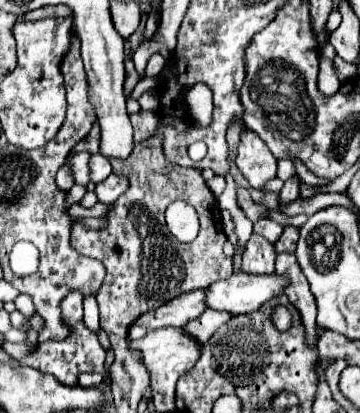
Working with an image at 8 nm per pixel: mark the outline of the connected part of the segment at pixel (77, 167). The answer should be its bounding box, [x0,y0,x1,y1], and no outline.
[68,152,90,186]

